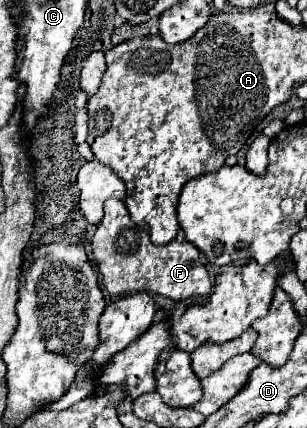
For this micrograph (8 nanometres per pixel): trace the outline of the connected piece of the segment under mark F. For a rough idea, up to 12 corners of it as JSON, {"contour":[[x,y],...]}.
{"contour":[[105,201],[93,259],[115,297],[211,291],[199,249],[163,247]]}

